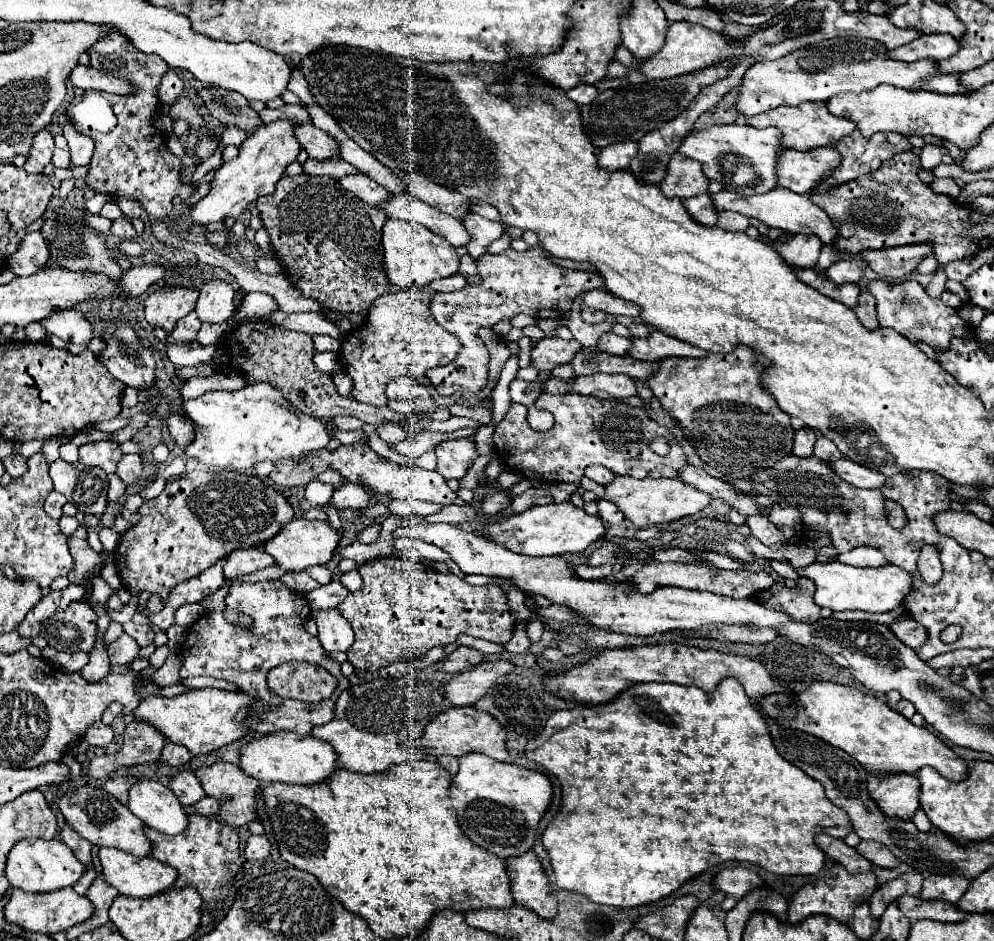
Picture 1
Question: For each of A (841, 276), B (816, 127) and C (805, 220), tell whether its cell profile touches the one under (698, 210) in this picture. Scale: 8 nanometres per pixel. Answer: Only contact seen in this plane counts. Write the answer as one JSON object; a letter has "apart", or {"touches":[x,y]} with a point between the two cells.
{"A":"apart","B":"apart","C":{"touches":[712,204]}}

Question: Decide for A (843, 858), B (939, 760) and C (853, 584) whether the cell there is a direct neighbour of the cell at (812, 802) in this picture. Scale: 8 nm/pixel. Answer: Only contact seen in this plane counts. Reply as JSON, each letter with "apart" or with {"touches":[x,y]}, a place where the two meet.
{"A":{"touches":[817,844]},"B":{"touches":[762,714]},"C":"apart"}

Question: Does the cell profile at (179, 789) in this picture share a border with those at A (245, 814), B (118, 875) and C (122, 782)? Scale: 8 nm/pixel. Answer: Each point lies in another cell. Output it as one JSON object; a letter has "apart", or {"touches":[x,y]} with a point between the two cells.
{"A":{"touches":[200,782]},"B":"apart","C":"apart"}

